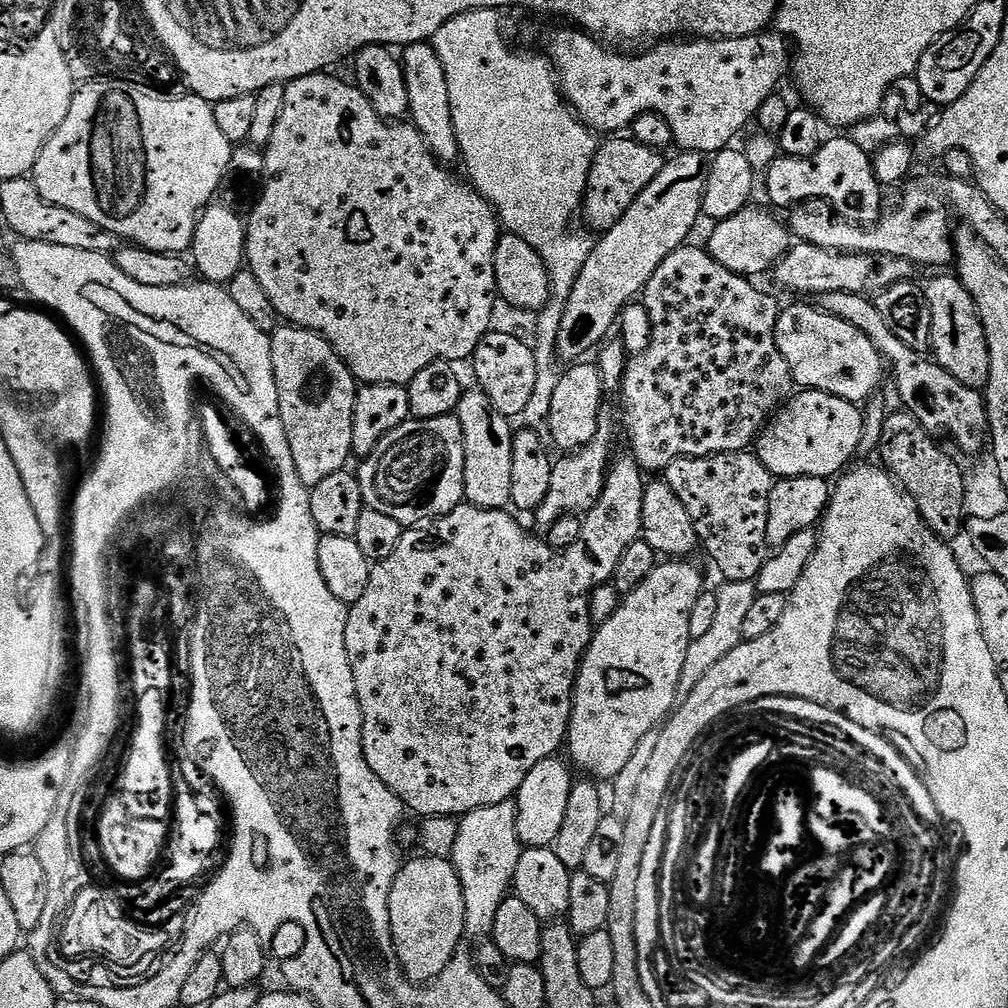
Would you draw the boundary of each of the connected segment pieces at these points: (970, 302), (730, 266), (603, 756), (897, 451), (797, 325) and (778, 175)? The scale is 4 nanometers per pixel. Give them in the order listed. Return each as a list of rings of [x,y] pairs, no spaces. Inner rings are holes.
[[[936,274],[929,284],[926,284],[924,288],[924,296],[930,302],[930,326],[932,327],[932,342],[930,345],[931,355],[934,357],[936,363],[941,364],[950,374],[954,374],[954,378],[958,378],[958,382],[962,382],[962,386],[967,388],[975,388],[977,390],[987,389],[988,379],[990,378],[990,350],[988,349],[988,343],[986,342],[986,334],[982,330],[982,322],[980,321],[980,315],[978,310],[974,306],[974,298],[970,298],[970,290],[966,290],[966,286],[962,286],[962,282],[955,275],[949,274],[949,276],[940,276],[944,274]]]
[[[749,206],[738,214],[719,221],[708,236],[706,251],[726,270],[735,276],[757,278],[763,272],[771,273],[781,258],[787,254],[794,243],[794,237],[785,221],[775,216],[775,211]]]
[[[672,558],[657,563],[650,578],[646,578],[638,590],[623,597],[619,601],[621,604],[613,610],[612,617],[608,621],[605,619],[593,631],[584,661],[580,663],[580,673],[576,675],[576,692],[572,695],[572,717],[566,741],[567,751],[572,751],[573,762],[584,771],[581,773],[600,782],[611,781],[622,773],[626,762],[635,754],[642,736],[659,729],[672,715],[679,675],[685,665],[687,648],[693,641],[690,614],[694,610],[694,602],[698,602],[705,588],[700,572],[692,562]]]
[[[899,410],[900,412],[894,413],[894,411],[887,417],[887,420],[885,422],[885,426],[882,428],[882,438],[881,438],[881,444],[880,449],[878,451],[879,458],[881,457],[884,459],[882,461],[883,467],[886,469],[889,476],[892,477],[893,480],[899,482],[904,491],[908,493],[909,496],[911,496],[913,502],[918,506],[918,510],[922,514],[922,518],[924,519],[924,524],[926,526],[930,526],[930,530],[932,532],[935,532],[937,536],[940,537],[941,540],[945,542],[956,542],[956,539],[959,538],[959,536],[962,536],[962,533],[965,531],[966,528],[966,515],[963,508],[963,498],[965,497],[965,487],[963,485],[964,482],[964,475],[965,475],[965,469],[963,467],[959,468],[958,465],[956,465],[956,460],[952,456],[947,456],[946,453],[943,452],[942,449],[939,448],[938,445],[935,444],[933,433],[927,432],[927,430],[920,425],[918,422],[918,418],[914,418],[912,415],[907,412],[907,410]]]
[[[800,302],[804,304],[792,304],[783,309],[776,323],[776,345],[778,350],[782,354],[782,358],[786,358],[786,366],[790,366],[790,374],[792,375],[793,385],[799,386],[804,390],[811,390],[814,392],[825,392],[826,394],[834,394],[838,398],[843,400],[850,400],[853,402],[864,402],[867,401],[869,397],[877,395],[879,386],[883,380],[886,380],[886,365],[884,359],[880,356],[880,351],[874,346],[874,342],[870,342],[870,338],[866,338],[866,334],[862,334],[862,330],[854,330],[854,326],[850,326],[850,322],[842,322],[842,318],[837,316],[832,316],[829,312],[821,312],[819,307],[810,305],[808,302]]]
[[[829,138],[818,150],[818,154],[810,158],[781,155],[770,166],[766,180],[768,196],[777,204],[775,205],[777,209],[788,210],[805,202],[827,202],[839,219],[849,220],[851,224],[857,226],[874,224],[882,215],[882,207],[880,208],[882,185],[876,179],[873,157],[863,152],[859,146],[854,146],[850,138],[844,140]]]

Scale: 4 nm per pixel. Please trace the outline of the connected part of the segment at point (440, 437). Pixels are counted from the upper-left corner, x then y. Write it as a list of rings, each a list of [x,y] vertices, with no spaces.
[[[455,414],[429,420],[408,419],[402,426],[390,430],[375,450],[363,457],[361,464],[364,465],[358,469],[358,475],[365,508],[378,510],[378,514],[386,514],[402,526],[423,526],[450,515],[456,507],[465,503],[464,443],[462,426]]]

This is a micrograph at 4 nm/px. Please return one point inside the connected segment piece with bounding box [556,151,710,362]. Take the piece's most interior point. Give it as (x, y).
(623, 260)

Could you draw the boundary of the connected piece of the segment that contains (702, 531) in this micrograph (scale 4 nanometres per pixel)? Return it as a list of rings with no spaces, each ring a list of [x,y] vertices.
[[[751,451],[727,452],[717,456],[682,456],[675,460],[662,473],[663,479],[682,498],[682,506],[686,506],[690,518],[694,522],[694,530],[698,530],[701,549],[716,563],[725,581],[755,581],[762,566],[770,555],[770,545],[766,538],[766,518],[770,518],[770,494],[774,477],[766,466]]]

